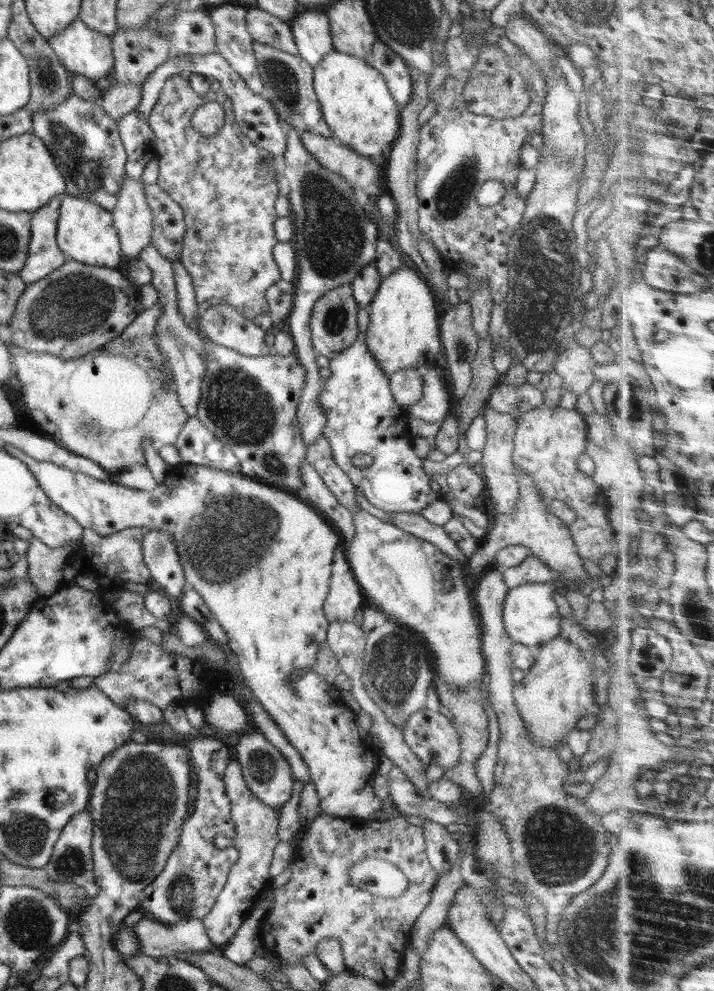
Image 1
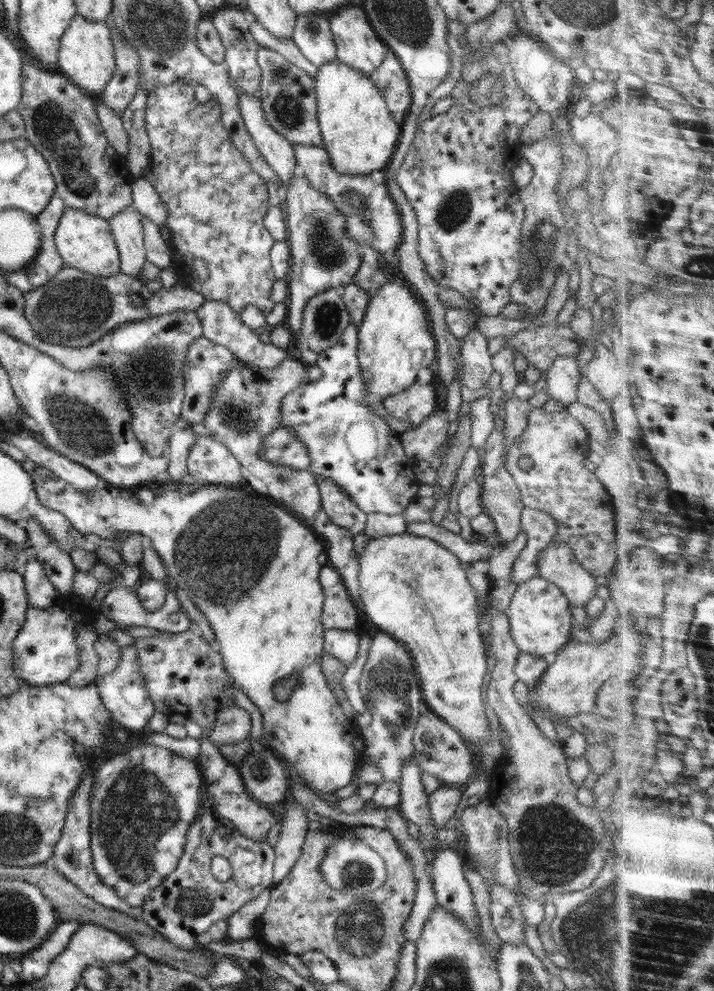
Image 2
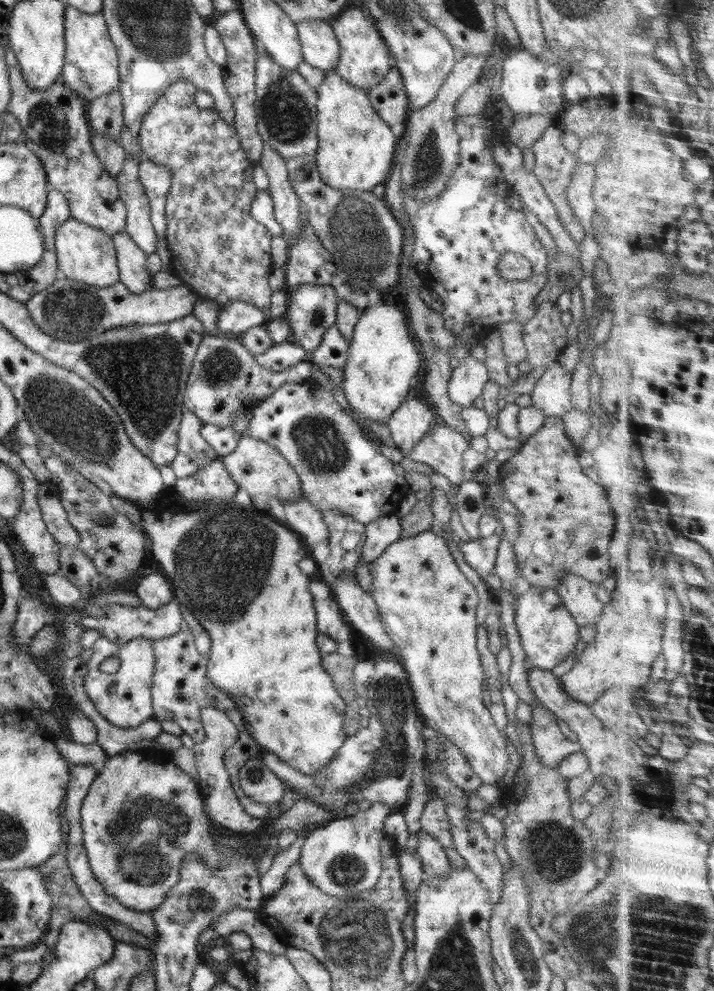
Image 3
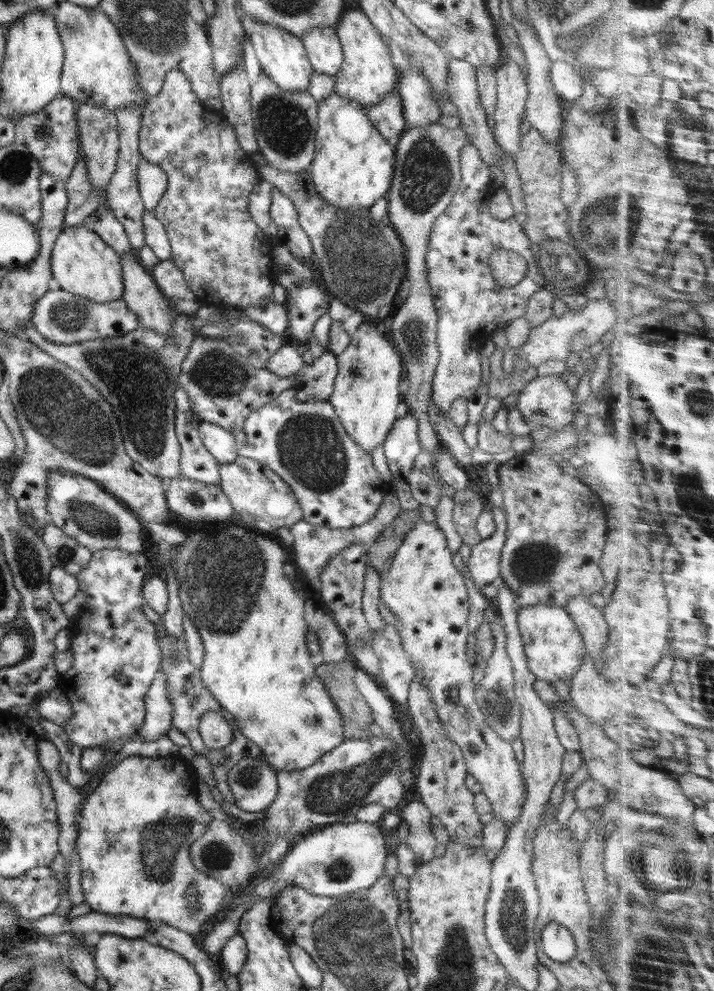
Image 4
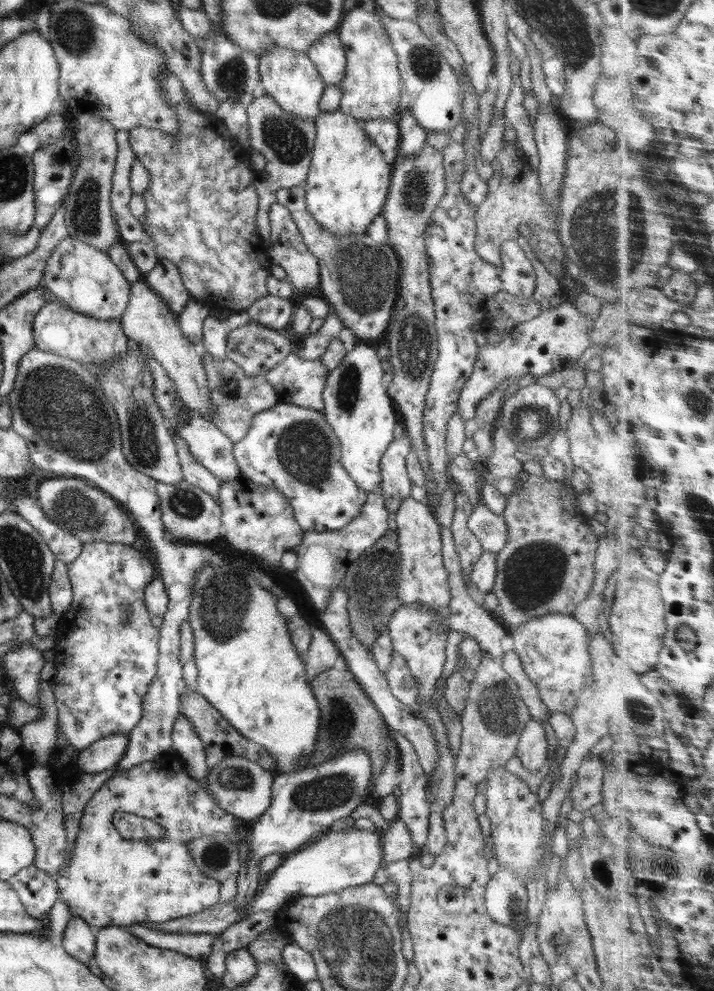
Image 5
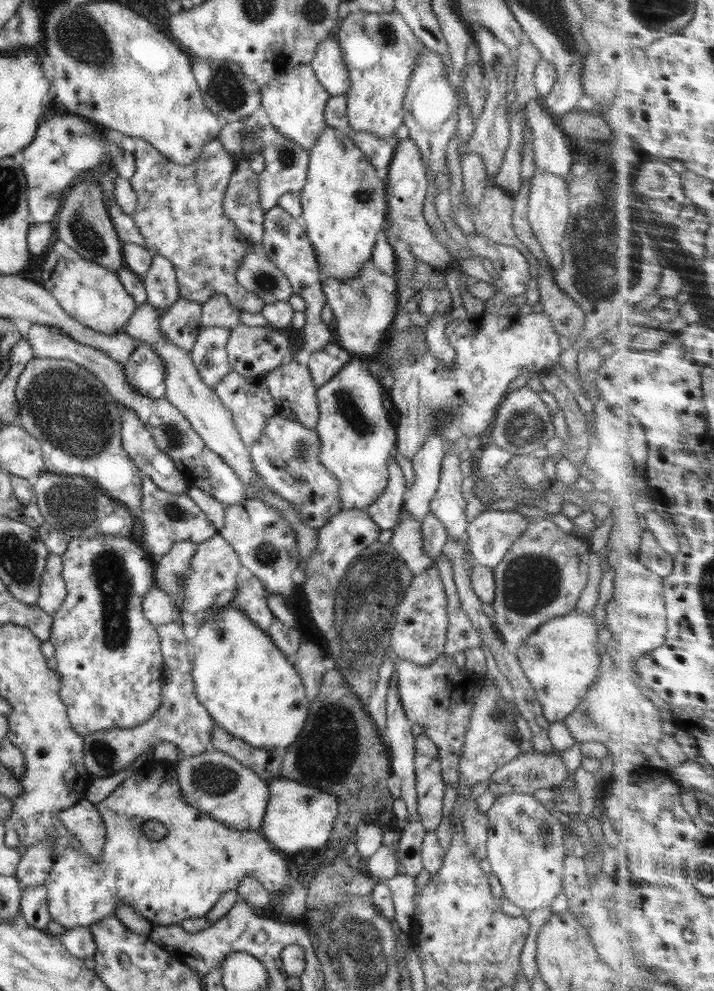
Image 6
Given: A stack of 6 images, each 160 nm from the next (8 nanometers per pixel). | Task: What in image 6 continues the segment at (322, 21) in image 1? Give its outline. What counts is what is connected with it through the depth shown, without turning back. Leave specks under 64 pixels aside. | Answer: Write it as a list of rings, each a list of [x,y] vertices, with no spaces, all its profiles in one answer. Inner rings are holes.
[[[332,38],[322,41],[309,65],[329,96],[345,96],[350,88],[350,79],[338,41]]]

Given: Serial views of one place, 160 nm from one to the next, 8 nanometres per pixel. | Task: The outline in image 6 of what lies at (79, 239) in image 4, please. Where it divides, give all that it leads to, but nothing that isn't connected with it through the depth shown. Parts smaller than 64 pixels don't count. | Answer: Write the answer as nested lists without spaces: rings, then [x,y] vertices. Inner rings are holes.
[[[56,238],[44,255],[46,260],[42,266],[40,285],[50,291],[72,318],[102,334],[114,334],[123,330],[137,306],[116,272],[80,257],[66,243]]]

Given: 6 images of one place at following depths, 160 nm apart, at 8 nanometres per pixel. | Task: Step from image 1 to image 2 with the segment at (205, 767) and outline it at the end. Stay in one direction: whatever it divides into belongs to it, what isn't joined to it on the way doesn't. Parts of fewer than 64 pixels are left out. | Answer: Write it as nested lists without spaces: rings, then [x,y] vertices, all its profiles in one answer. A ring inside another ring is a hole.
[[[209,794],[203,795],[201,812],[188,828],[184,852],[178,860],[176,871],[170,873],[144,899],[141,919],[178,948],[196,951],[199,949],[197,937],[212,924],[232,916],[266,887],[272,887],[275,858],[274,849],[267,841],[256,842],[245,837],[231,821],[215,811],[213,798]],[[212,859],[232,868],[234,876],[222,882],[214,878]]]

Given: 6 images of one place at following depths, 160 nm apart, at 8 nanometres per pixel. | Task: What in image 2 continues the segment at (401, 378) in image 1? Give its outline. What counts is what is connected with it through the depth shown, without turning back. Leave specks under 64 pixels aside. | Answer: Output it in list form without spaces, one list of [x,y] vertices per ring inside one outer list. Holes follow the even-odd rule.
[[[414,383],[412,387],[383,400],[385,409],[398,420],[417,427],[436,409],[436,389],[431,383]]]

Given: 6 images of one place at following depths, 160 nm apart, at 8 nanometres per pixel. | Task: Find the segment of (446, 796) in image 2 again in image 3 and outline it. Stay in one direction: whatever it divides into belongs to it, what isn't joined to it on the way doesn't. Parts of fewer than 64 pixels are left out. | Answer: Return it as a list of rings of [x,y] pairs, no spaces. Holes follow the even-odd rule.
[[[441,798],[430,799],[424,807],[423,813],[420,817],[421,830],[426,831],[431,837],[435,839],[445,848],[448,846],[453,846],[452,844],[452,833],[449,831],[451,827],[451,822],[448,820],[448,815],[446,812],[445,802]]]

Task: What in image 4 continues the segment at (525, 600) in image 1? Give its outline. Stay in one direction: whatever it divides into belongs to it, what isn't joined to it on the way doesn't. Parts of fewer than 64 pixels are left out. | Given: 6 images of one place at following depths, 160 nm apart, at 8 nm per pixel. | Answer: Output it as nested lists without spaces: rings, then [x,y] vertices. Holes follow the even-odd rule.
[[[534,605],[519,609],[518,627],[522,636],[528,669],[546,682],[570,680],[584,661],[585,644],[583,638],[564,607]]]

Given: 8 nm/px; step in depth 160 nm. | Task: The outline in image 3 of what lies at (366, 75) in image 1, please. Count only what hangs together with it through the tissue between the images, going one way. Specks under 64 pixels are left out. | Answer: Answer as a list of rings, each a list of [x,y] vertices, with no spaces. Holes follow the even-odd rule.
[[[333,68],[325,73],[324,80],[317,92],[317,152],[315,161],[318,173],[326,185],[344,191],[372,191],[378,185],[385,185],[391,176],[395,164],[394,152],[397,150],[398,139],[394,137],[392,128],[378,116],[368,92],[348,84]]]

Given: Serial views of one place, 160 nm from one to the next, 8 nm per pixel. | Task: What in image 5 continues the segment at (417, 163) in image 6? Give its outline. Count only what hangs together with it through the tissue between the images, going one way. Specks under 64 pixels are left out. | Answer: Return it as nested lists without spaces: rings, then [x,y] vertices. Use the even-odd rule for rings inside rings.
[[[399,112],[400,144],[398,156],[394,163],[401,162],[404,157],[414,157],[422,151],[427,140],[426,128],[420,127],[418,121],[412,117],[410,112]]]

